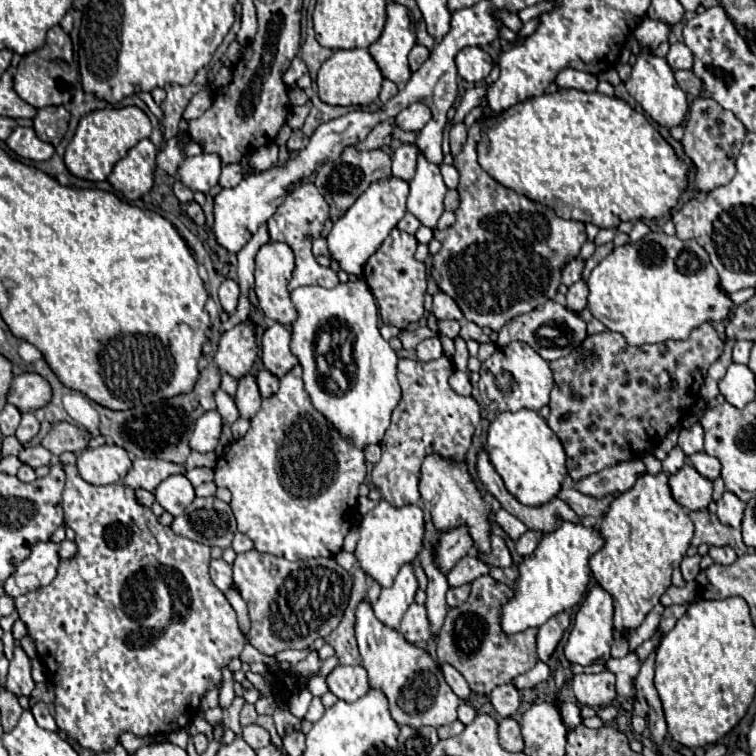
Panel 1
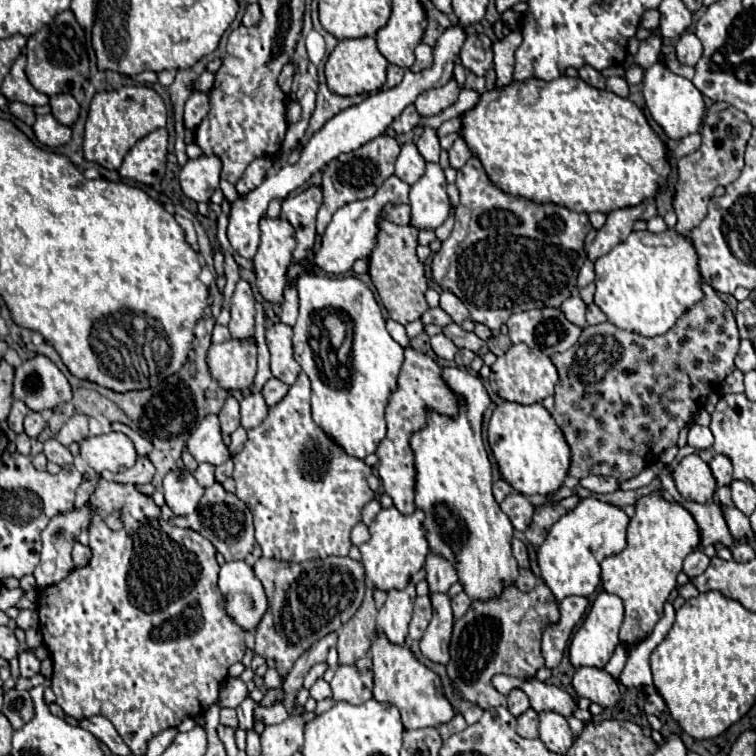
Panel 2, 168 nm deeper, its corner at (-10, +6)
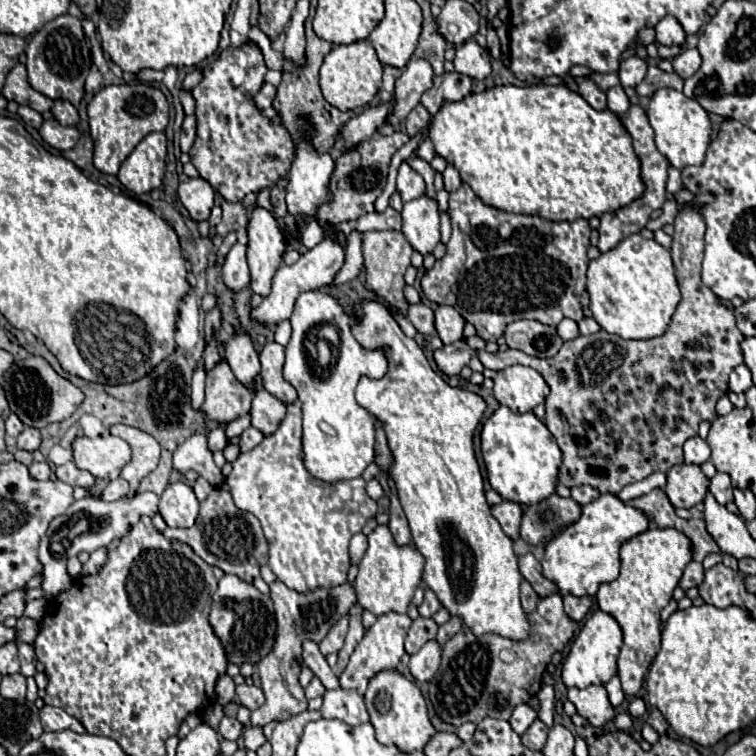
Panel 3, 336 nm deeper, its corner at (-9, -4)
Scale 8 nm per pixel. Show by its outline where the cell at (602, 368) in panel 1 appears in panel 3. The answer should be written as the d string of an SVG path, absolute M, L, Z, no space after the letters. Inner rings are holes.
M680 188L678 192L672 194L672 198L676 200L676 204L680 206L680 212L674 220L674 236L672 236L672 258L674 258L674 266L676 266L676 274L678 274L678 284L680 284L680 290L682 290L682 302L678 304L678 310L666 330L666 334L662 338L650 338L650 340L624 340L620 336L614 336L614 334L608 334L604 330L596 332L596 334L590 334L590 336L578 336L576 340L570 340L570 342L564 342L562 350L554 356L554 358L534 358L534 356L528 356L520 350L506 350L506 352L496 352L496 354L490 354L486 350L480 350L478 358L480 362L484 364L484 368L490 368L490 370L502 370L506 366L512 366L512 364L524 364L524 366L530 366L534 370L538 370L544 380L548 382L550 386L550 396L546 398L546 426L548 430L552 432L552 436L556 438L560 450L562 450L562 456L566 460L566 466L562 462L560 466L560 474L558 474L558 480L560 484L568 486L568 488L574 488L574 486L582 486L582 484L590 484L594 488L598 488L602 494L618 494L624 486L628 484L634 484L634 482L640 482L644 480L646 476L650 476L652 472L668 472L672 466L676 464L682 464L684 462L684 454L682 454L682 446L688 438L696 436L698 434L698 424L700 420L714 420L716 418L716 412L714 412L714 406L718 402L718 398L722 398L724 394L728 394L728 376L730 372L742 364L742 340L744 336L740 334L740 330L736 328L736 318L734 318L734 312L730 308L726 308L718 296L706 288L700 280L700 264L702 264L702 256L704 256L704 234L706 234L706 222L704 222L704 216L702 216L702 208L704 204L696 204L696 196L688 190L688 188Z

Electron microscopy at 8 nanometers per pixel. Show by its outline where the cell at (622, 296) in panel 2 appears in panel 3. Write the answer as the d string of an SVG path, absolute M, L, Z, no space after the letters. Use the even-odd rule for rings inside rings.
M632 234L610 250L610 254L602 254L590 262L586 290L590 294L594 320L608 334L616 334L626 340L662 336L682 300L670 250L654 240L642 238L640 234Z

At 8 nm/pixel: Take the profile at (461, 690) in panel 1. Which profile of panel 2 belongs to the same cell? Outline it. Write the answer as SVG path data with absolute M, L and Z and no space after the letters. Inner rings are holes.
M431 594L433 618L419 642L421 654L437 664L447 664L449 660L449 640L453 630L451 600L447 594Z

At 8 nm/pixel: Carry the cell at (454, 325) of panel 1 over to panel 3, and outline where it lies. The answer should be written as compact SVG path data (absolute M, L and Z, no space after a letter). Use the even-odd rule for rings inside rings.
M412 304L408 310L408 320L414 324L414 328L420 334L436 334L434 326L434 312L424 304Z

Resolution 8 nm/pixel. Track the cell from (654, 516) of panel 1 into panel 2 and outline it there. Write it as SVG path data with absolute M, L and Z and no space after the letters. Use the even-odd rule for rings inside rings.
M659 492L643 496L635 504L635 514L631 516L629 528L627 528L627 548L601 562L603 590L619 596L625 606L625 620L623 620L623 626L619 632L619 640L623 646L635 646L637 642L651 636L651 630L663 616L663 604L667 602L671 590L677 586L675 578L681 572L685 556L691 554L697 546L699 546L699 528L697 528L693 516L683 506L679 506L671 500L665 500Z

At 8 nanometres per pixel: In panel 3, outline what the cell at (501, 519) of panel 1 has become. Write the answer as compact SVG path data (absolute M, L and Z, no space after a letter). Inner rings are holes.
M502 500L502 504L492 506L492 516L496 516L496 520L500 522L502 530L506 536L510 536L512 540L518 540L518 532L520 532L520 520L522 520L522 506L516 502L508 502Z

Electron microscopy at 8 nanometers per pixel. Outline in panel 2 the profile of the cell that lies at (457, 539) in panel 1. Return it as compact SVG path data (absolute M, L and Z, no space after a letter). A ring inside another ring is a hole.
M429 552L429 556L427 556L425 572L427 572L425 580L429 584L431 594L433 592L443 592L445 594L451 588L451 584L457 582L457 572L455 572L453 564L447 562L441 556L435 556L433 552Z

